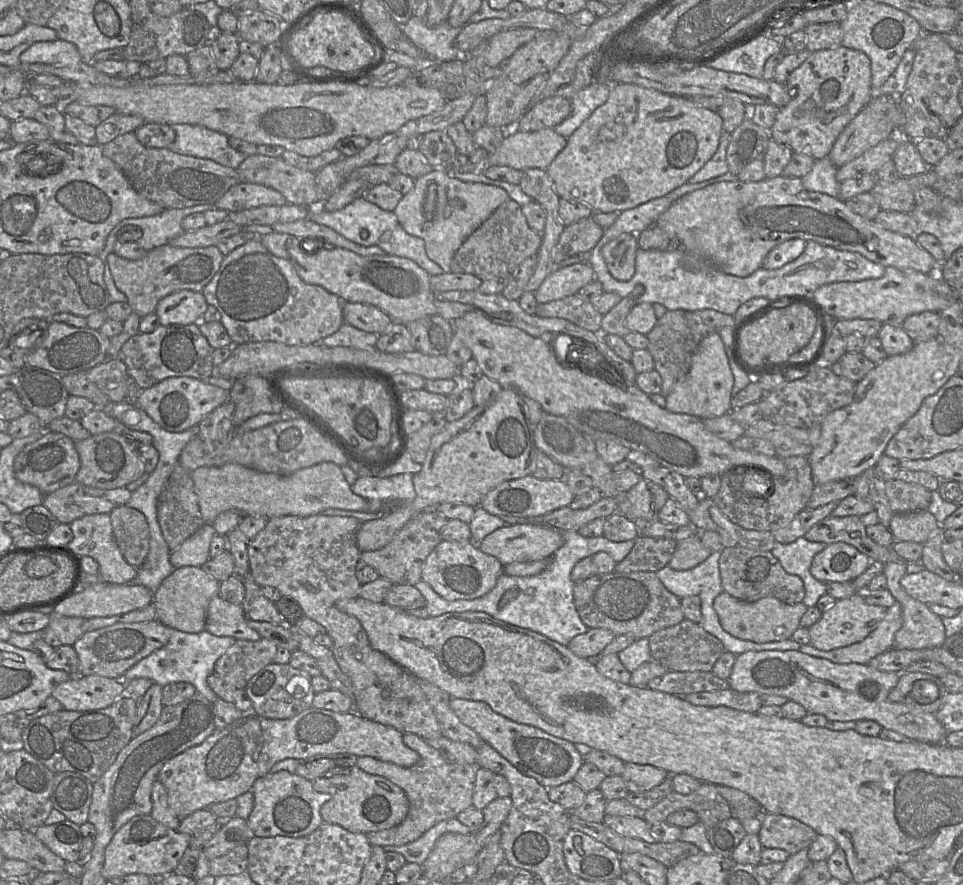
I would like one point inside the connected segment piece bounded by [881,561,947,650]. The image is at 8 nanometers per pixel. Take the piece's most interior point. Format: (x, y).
(921, 628)

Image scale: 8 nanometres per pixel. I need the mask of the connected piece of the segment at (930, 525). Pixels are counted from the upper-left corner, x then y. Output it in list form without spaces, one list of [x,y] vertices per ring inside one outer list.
[[[920,510],[904,514],[894,514],[889,530],[894,541],[908,541],[924,544],[942,530],[933,514]]]

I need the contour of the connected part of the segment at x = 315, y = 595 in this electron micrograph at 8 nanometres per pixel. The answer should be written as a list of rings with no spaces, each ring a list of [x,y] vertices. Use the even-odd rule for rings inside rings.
[[[323,514],[270,518],[264,529],[248,542],[250,575],[258,585],[274,587],[282,596],[295,600],[307,618],[326,629],[334,642],[333,655],[352,681],[354,712],[424,740],[440,737],[434,709],[415,677],[373,649],[360,621],[336,607],[338,600],[360,596],[361,584],[355,568],[361,553],[356,542],[361,525],[354,517]]]

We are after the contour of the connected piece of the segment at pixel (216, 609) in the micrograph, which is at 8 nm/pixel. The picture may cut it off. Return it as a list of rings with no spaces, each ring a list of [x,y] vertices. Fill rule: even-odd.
[[[220,595],[213,597],[209,602],[205,630],[217,636],[234,637],[241,640],[257,641],[262,638],[256,630],[248,625],[242,606],[228,602]]]

